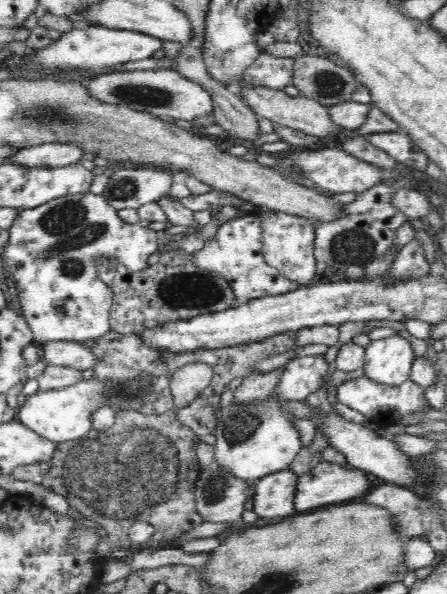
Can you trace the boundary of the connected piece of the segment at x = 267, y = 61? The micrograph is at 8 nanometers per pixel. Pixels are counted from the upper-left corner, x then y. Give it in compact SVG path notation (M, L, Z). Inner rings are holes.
M266 53L245 70L242 81L249 85L259 85L275 90L284 90L292 82L296 58L275 57Z

